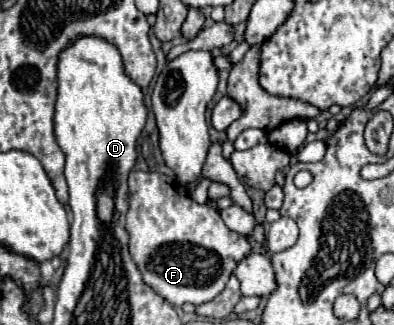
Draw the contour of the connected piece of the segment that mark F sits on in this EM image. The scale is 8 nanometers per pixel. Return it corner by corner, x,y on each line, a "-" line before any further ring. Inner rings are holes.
132,171
128,187
132,195
126,215
130,255
142,271
144,283
172,305
200,305
216,299
240,259
252,253
248,237
230,231
212,203
198,205
192,201
188,189
174,177
156,171

